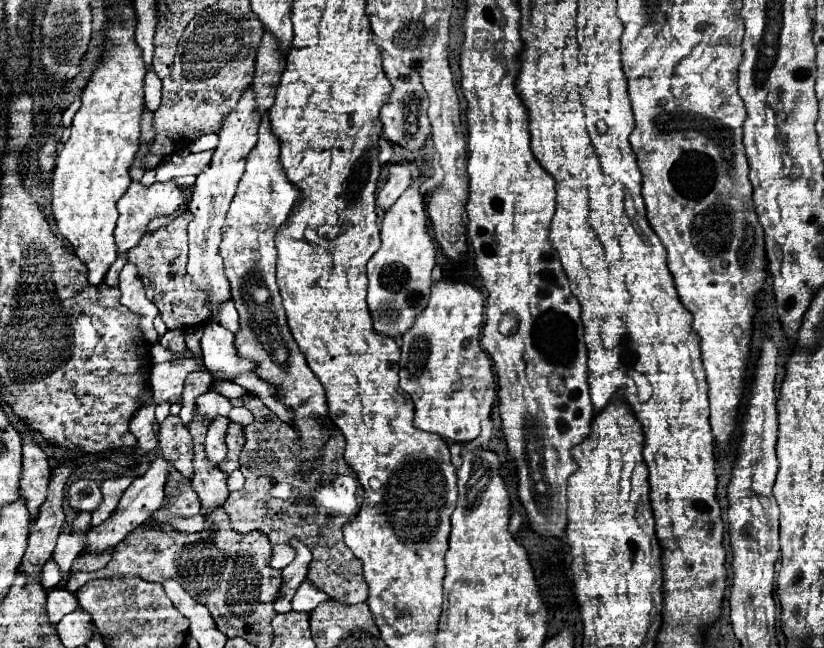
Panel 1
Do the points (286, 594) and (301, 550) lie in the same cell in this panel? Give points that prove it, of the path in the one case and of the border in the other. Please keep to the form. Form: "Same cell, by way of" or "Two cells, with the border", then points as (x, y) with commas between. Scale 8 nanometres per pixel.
Same cell, by way of (286, 589), (295, 580)

